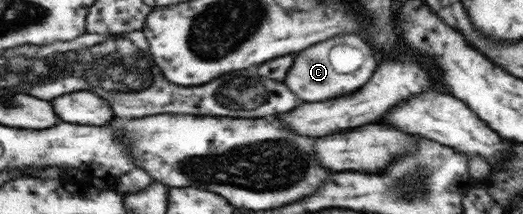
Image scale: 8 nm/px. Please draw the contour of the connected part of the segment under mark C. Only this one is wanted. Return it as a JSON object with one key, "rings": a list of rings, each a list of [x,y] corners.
{"rings":[[[335,35],[331,39],[315,43],[315,47],[307,47],[307,51],[299,51],[299,55],[293,57],[293,65],[289,67],[283,83],[301,101],[325,101],[357,91],[361,85],[369,81],[375,67],[377,63],[373,59],[373,51],[359,39],[359,36]]]}

